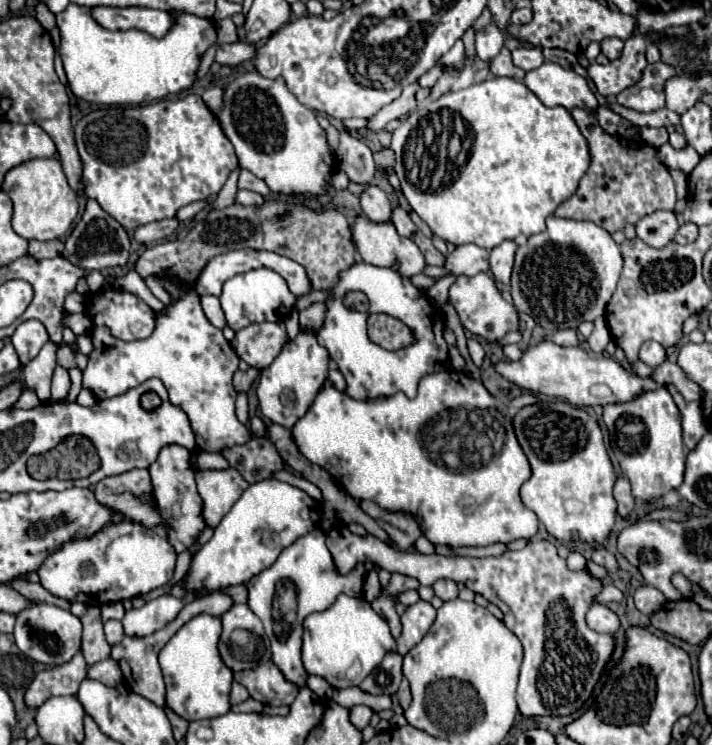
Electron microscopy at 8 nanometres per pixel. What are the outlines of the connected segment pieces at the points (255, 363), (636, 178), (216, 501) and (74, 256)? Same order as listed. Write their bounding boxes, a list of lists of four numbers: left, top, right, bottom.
[[232,321,286,369],[556,109,678,233],[195,469,248,527],[62,199,130,271]]

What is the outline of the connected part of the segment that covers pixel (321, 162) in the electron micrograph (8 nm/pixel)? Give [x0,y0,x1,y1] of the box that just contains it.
[216,71,336,193]

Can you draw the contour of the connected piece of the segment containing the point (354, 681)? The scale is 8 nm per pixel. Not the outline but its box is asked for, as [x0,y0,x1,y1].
[302,595,396,689]

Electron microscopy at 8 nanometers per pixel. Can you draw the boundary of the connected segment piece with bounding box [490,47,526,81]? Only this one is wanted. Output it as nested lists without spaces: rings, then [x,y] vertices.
[[[506,47],[492,59],[490,71],[492,71],[492,75],[496,75],[496,77],[512,77],[512,79],[516,79],[516,81],[522,81],[522,79],[524,79],[524,73],[526,73],[524,69],[516,67],[516,65],[512,63],[512,55],[510,55],[510,51],[508,51]]]

